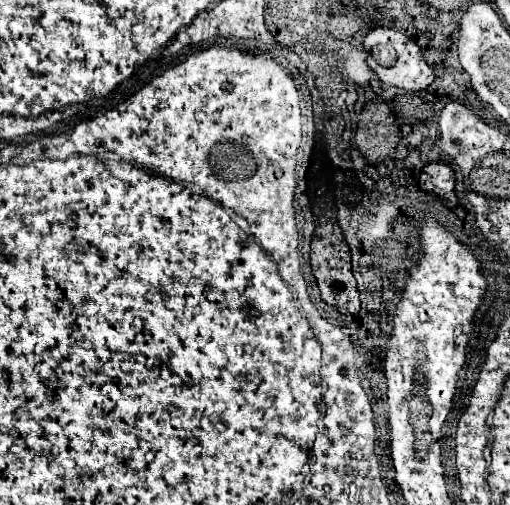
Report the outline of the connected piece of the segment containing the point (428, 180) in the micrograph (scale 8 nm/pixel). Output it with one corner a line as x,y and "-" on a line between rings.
432,162
428,166
424,166
422,174
420,174
420,188
426,192
432,192
440,198
446,198
446,192
454,192
454,172
448,164
444,162

